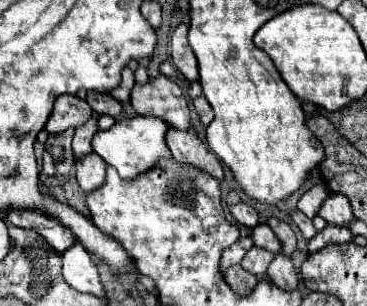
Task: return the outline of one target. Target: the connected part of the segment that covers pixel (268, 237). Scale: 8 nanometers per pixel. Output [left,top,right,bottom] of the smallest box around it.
[253,224,281,254]

